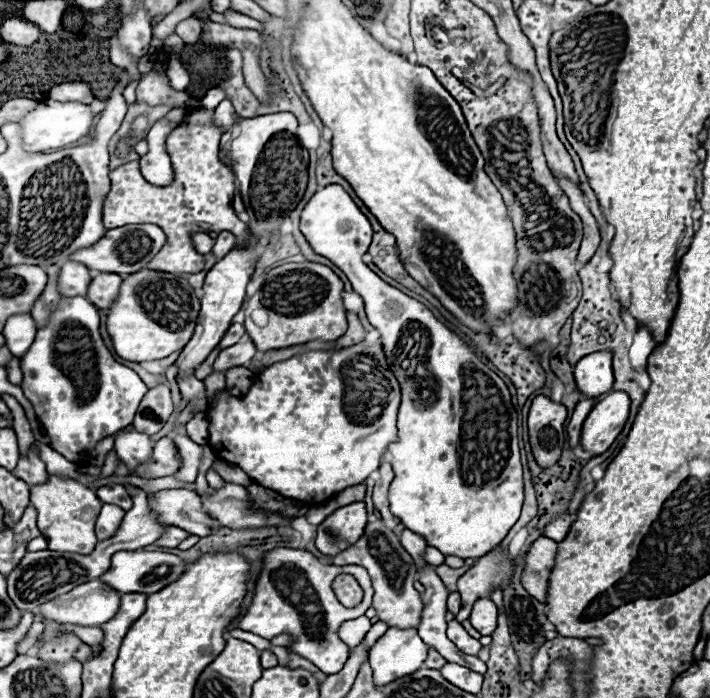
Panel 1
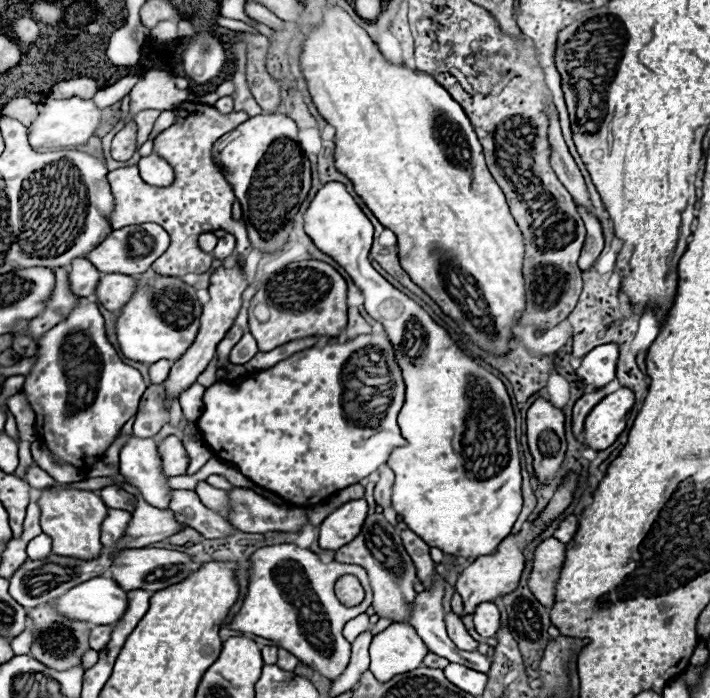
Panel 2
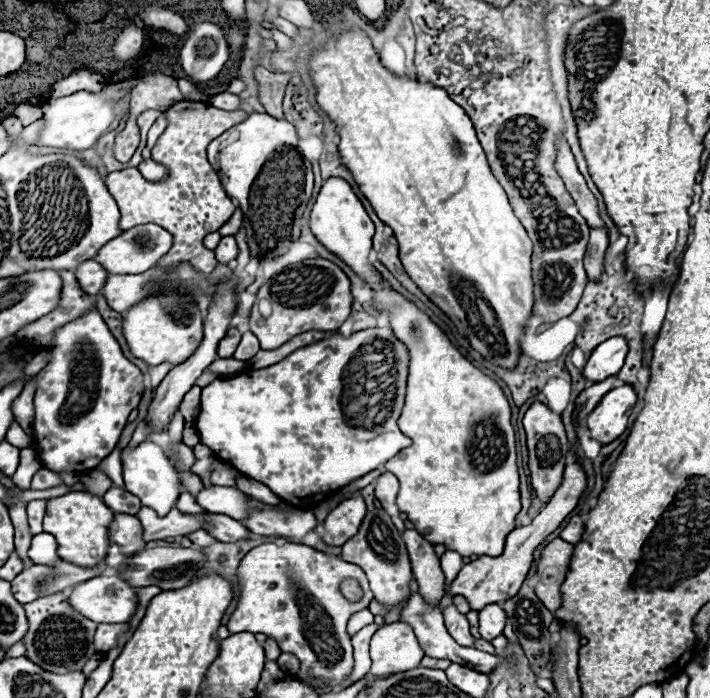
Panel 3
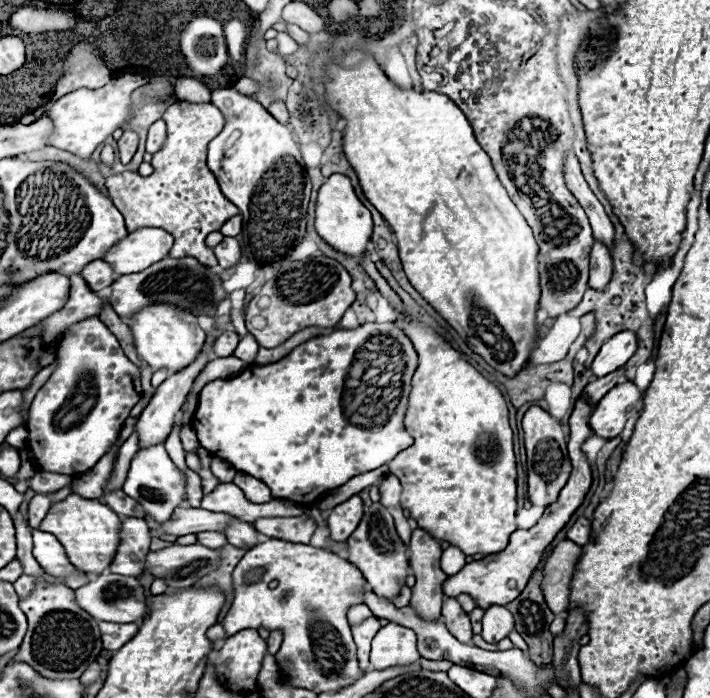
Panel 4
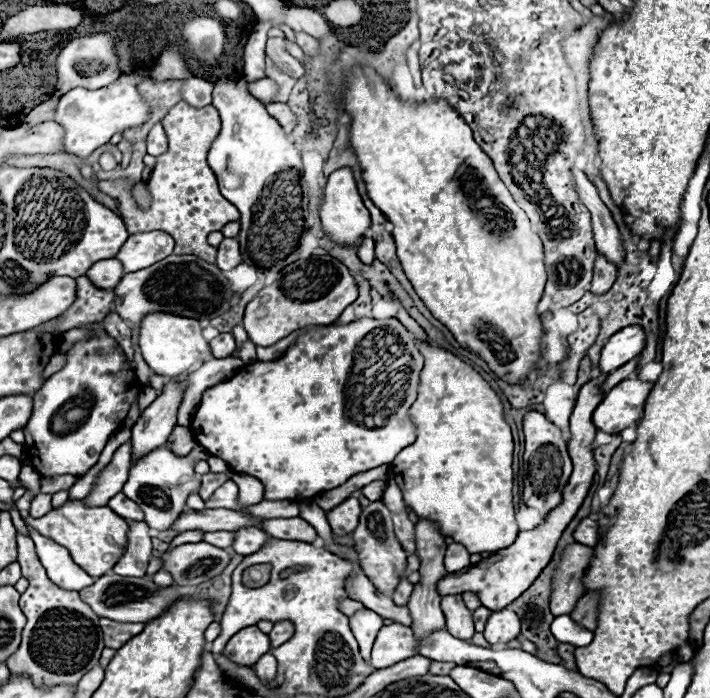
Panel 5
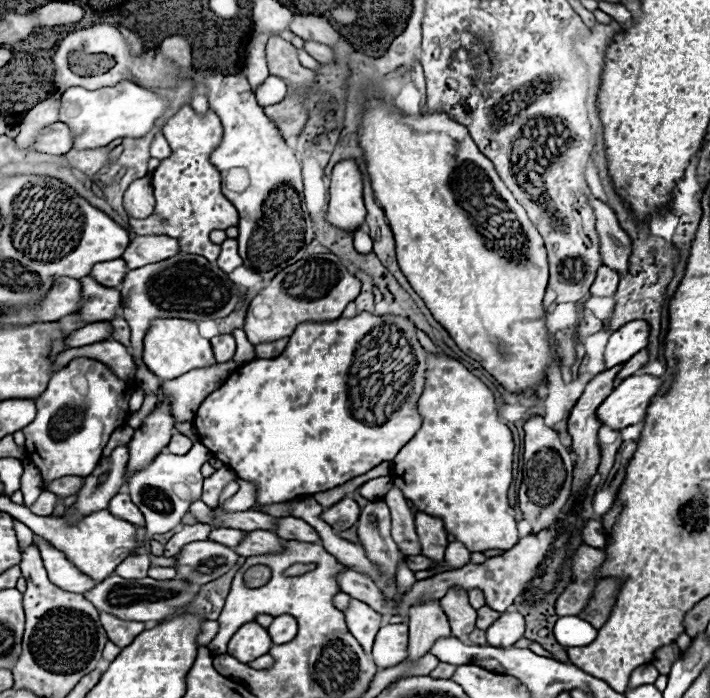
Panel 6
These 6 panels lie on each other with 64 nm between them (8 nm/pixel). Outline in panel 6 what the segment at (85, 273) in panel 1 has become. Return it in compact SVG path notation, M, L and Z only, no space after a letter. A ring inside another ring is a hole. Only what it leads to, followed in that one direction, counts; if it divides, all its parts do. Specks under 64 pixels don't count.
M116 258L116 260L108 260L108 262L100 262L92 268L90 276L96 278L96 282L108 286L108 288L116 288L122 280L124 274L128 272L128 268L124 266L124 260Z

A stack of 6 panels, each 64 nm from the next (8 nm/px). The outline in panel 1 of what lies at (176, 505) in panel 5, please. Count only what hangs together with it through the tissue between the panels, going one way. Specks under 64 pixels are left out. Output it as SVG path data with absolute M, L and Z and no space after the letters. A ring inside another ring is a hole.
M130 428L120 430L114 434L114 450L122 458L122 462L128 466L128 470L134 474L134 468L142 462L146 462L152 454L150 436Z

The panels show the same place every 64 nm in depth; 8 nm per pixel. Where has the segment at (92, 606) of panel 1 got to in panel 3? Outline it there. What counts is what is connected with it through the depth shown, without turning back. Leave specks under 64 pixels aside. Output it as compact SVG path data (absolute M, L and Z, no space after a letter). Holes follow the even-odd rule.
M102 574L74 586L68 604L96 624L122 624L136 610L136 590L128 588L120 576Z

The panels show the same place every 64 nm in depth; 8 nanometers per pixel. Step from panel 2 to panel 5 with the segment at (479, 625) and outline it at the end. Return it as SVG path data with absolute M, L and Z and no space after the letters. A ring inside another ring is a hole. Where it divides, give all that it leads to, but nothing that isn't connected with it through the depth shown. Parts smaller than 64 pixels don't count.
M494 610L484 628L484 638L490 644L506 644L508 640L514 640L520 632L520 618L510 610Z

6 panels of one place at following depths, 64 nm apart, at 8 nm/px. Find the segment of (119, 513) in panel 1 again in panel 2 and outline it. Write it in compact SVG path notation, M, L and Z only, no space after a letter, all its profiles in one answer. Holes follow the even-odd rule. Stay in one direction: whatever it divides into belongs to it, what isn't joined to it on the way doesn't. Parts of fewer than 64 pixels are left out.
M116 508L106 510L106 518L102 522L102 544L116 544L120 536L124 536L124 528L128 526L130 512L120 512Z

